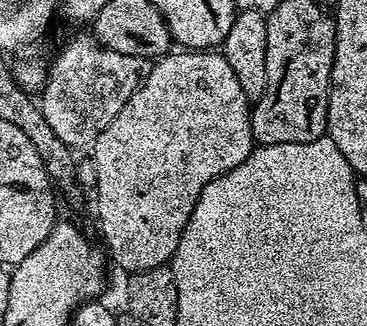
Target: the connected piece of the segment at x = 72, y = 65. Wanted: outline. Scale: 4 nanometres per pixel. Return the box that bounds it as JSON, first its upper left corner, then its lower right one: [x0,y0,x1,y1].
[39,33,147,152]

